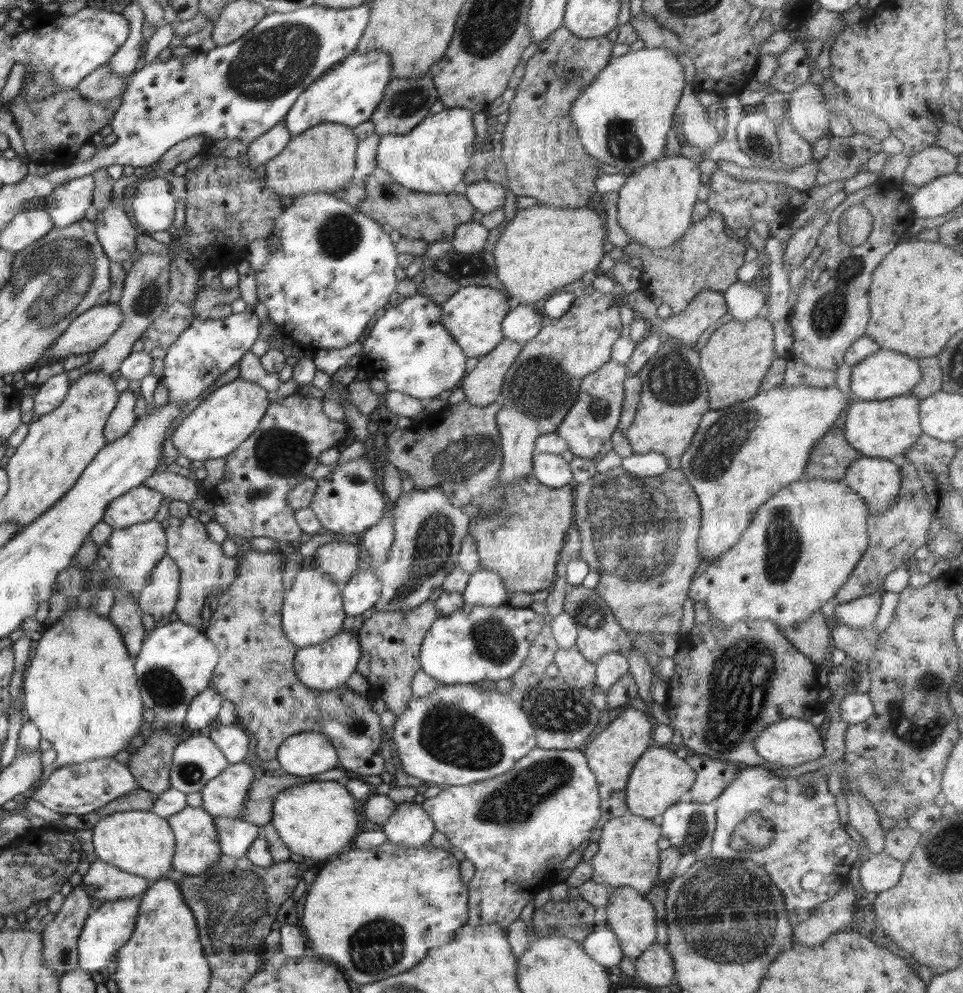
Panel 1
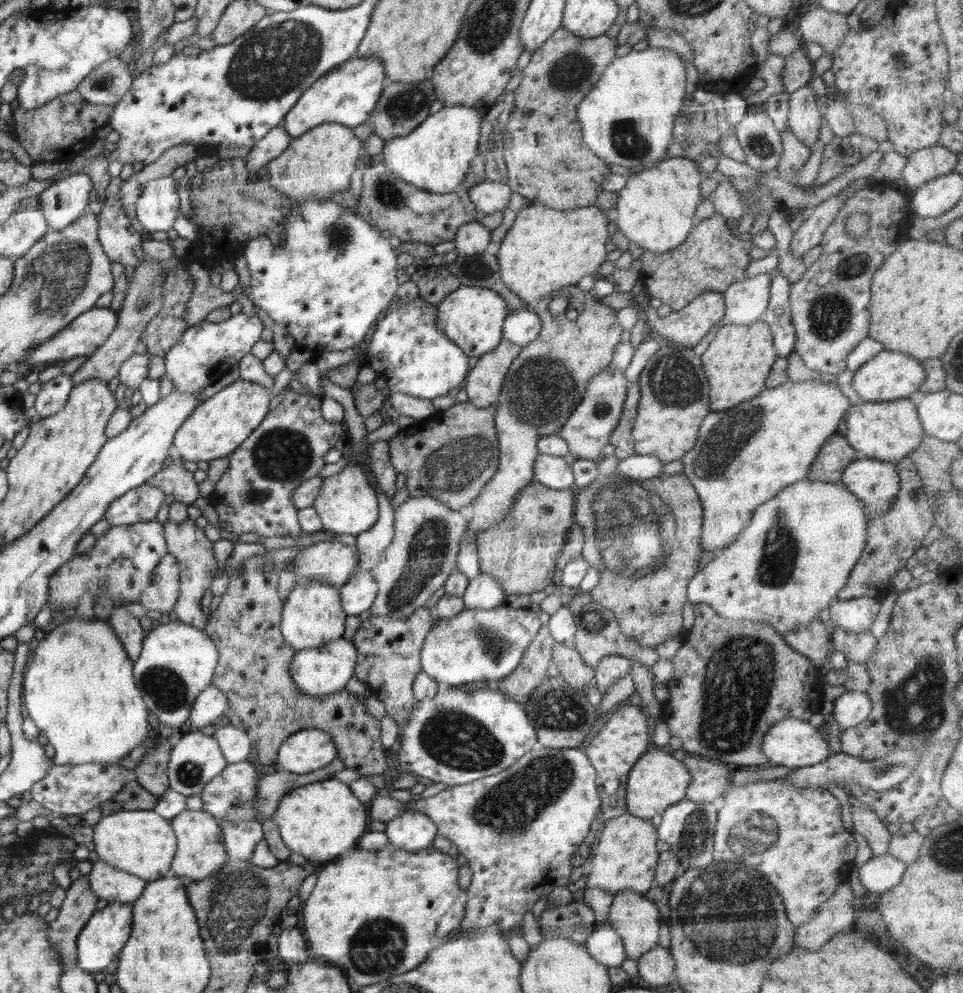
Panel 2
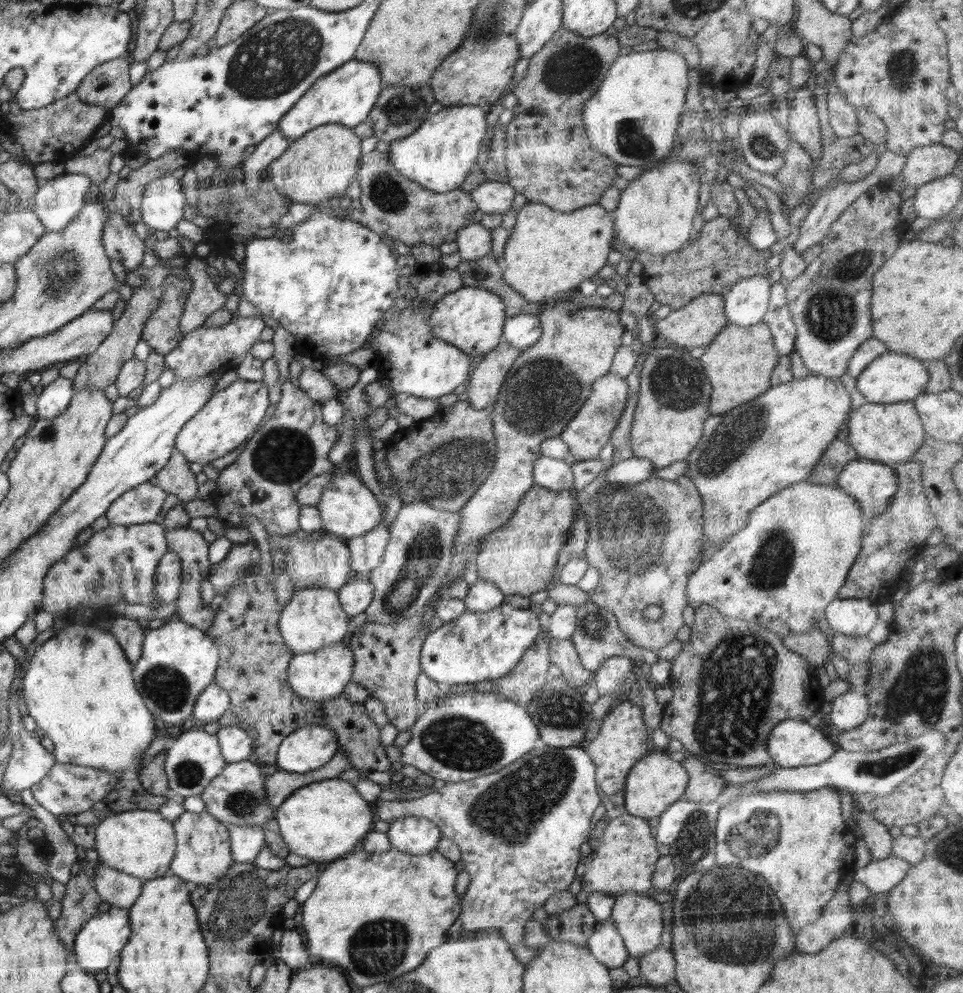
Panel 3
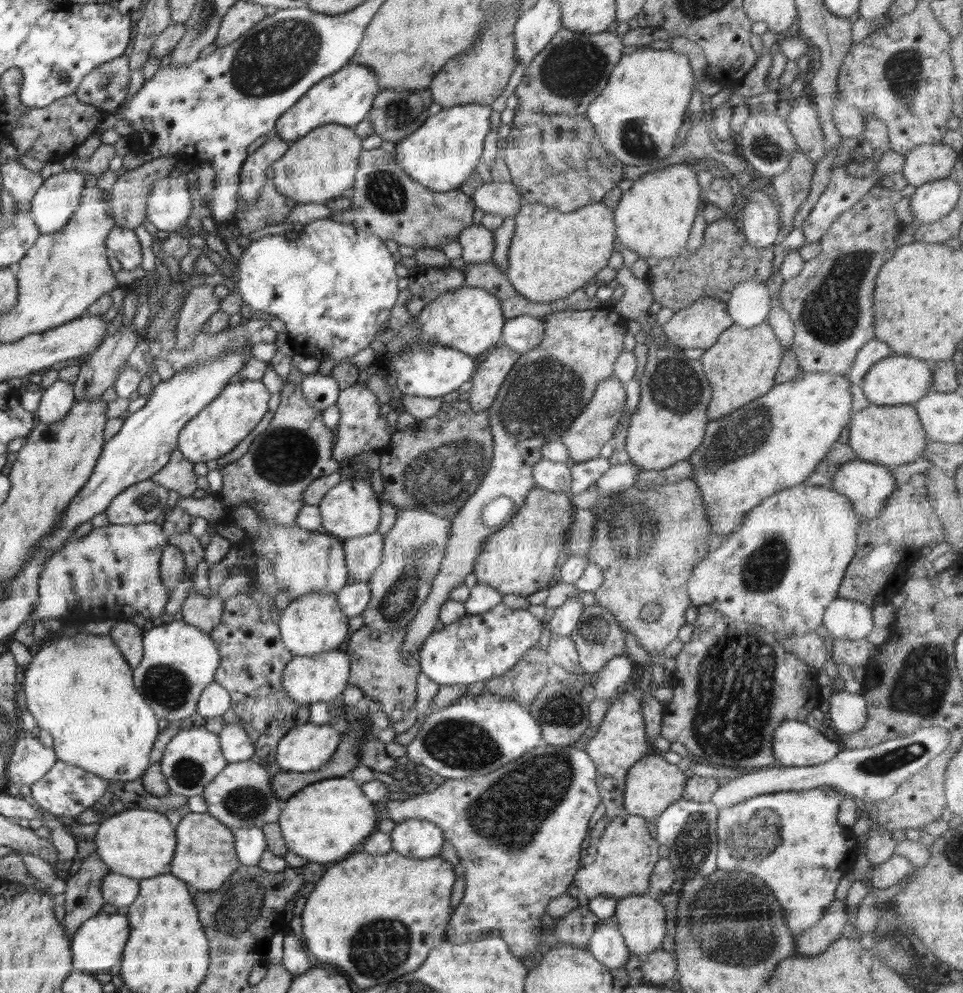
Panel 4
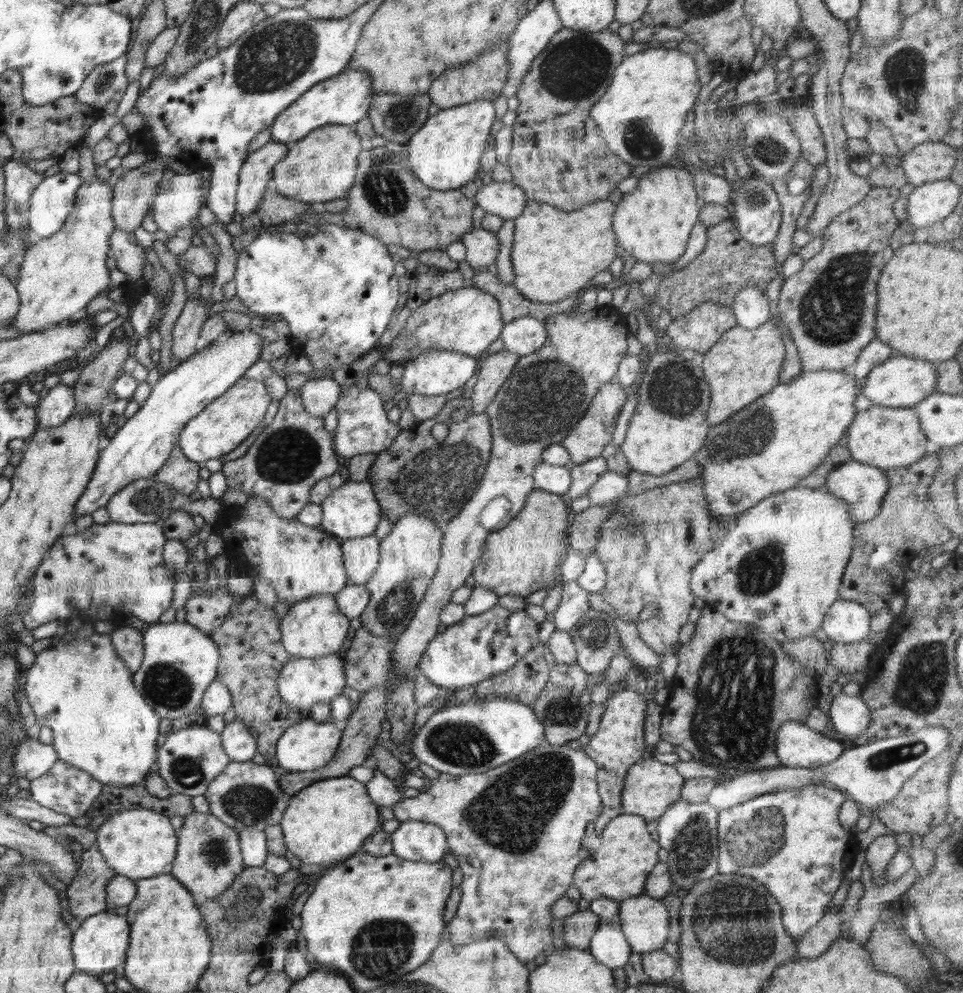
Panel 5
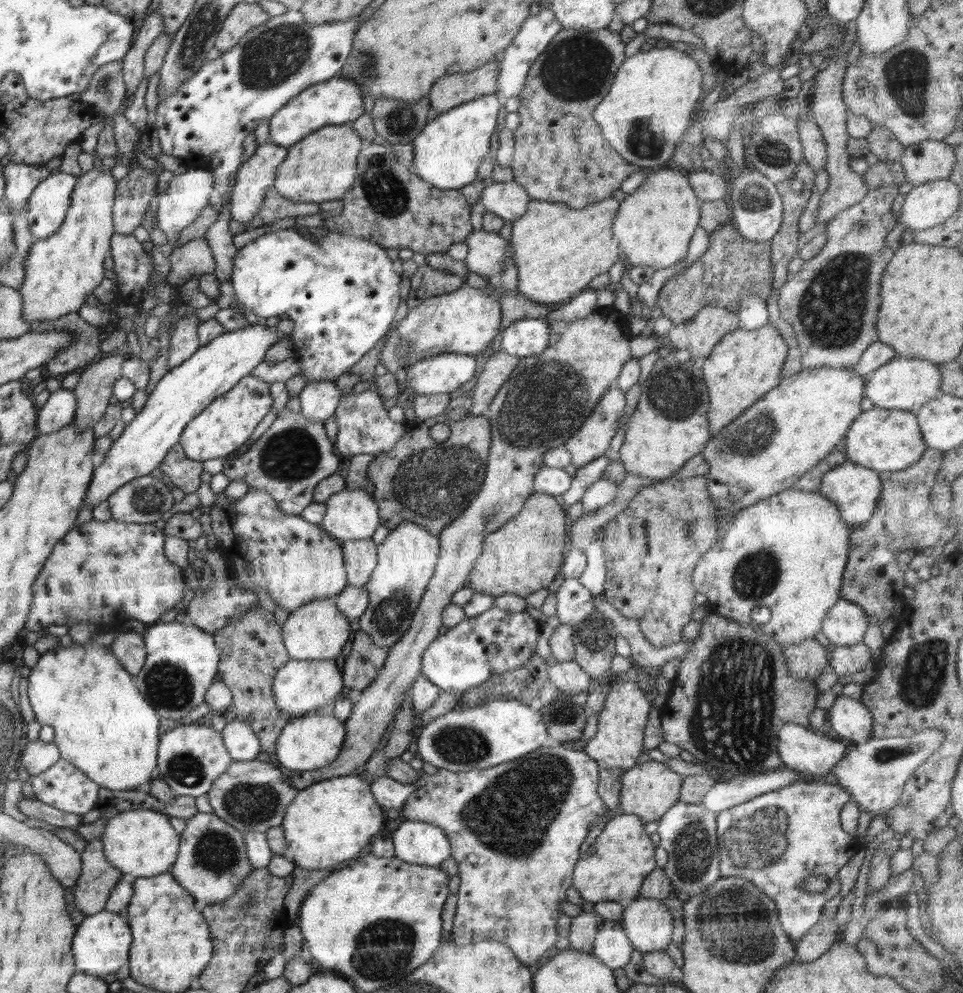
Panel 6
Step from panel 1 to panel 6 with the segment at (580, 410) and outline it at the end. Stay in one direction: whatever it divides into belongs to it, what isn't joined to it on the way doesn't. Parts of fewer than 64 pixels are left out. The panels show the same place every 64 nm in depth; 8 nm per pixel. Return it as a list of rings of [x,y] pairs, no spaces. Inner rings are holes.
[[[612,385],[606,389],[594,412],[564,444],[574,467],[582,468],[608,450],[616,429],[620,427],[619,420],[625,414],[625,403],[625,393],[618,387]]]

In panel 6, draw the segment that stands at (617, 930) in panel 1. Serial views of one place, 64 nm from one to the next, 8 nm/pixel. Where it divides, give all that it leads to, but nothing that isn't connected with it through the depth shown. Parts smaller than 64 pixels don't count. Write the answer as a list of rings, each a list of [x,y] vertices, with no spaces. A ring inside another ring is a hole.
[[[638,896],[624,909],[621,926],[634,950],[648,953],[666,950],[673,943],[672,913],[660,899]]]

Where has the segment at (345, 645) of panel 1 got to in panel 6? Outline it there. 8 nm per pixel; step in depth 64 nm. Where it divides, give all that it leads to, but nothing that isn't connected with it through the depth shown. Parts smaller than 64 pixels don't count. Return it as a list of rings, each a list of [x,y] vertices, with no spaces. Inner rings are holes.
[[[335,659],[322,660],[296,660],[282,665],[273,678],[272,688],[275,703],[279,711],[296,717],[311,712],[330,708],[343,690],[343,678],[341,670],[336,667]]]

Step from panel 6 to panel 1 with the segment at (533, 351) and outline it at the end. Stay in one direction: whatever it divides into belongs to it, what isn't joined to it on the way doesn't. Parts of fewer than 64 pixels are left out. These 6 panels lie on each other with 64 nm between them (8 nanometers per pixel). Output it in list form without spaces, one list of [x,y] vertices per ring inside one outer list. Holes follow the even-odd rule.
[[[518,303],[510,308],[509,313],[503,318],[503,336],[505,339],[525,345],[539,334],[544,317],[539,315],[533,306]]]

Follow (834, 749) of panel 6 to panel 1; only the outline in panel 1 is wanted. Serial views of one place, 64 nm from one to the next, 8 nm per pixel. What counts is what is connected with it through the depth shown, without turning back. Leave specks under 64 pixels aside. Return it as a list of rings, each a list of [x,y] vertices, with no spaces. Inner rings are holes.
[[[788,717],[764,728],[754,740],[754,750],[768,762],[796,766],[822,756],[824,745],[810,720]]]

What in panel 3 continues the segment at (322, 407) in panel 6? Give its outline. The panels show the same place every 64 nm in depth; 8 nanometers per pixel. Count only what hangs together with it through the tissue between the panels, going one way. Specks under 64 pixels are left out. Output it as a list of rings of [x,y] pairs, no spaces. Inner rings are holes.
[[[315,362],[305,365],[298,382],[306,396],[320,406],[324,406],[328,400],[339,396],[336,394],[335,384],[321,374],[320,367]]]

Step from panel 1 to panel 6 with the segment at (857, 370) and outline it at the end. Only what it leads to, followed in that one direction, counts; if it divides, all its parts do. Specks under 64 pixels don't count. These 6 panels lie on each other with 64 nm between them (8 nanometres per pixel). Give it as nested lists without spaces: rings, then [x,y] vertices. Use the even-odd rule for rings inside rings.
[[[898,356],[877,368],[867,376],[864,395],[876,407],[911,411],[914,407],[924,404],[942,394],[940,391],[941,372],[932,361],[918,358],[898,358]]]

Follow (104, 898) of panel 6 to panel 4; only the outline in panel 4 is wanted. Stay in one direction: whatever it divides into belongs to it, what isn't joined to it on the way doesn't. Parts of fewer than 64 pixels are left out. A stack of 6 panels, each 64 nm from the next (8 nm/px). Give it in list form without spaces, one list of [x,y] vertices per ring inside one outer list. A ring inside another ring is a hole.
[[[95,852],[84,858],[78,872],[66,881],[66,914],[62,926],[70,940],[86,920],[102,912],[102,905],[106,902],[101,883],[110,872],[109,865]]]

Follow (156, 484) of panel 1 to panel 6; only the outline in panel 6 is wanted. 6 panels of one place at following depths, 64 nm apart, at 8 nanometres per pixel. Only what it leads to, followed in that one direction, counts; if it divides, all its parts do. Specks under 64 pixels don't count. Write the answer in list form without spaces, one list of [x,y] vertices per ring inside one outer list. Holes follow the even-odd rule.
[[[175,444],[160,464],[160,472],[164,481],[171,486],[183,490],[185,494],[197,492],[200,476],[204,472],[203,462],[190,460],[183,451],[181,444]]]

